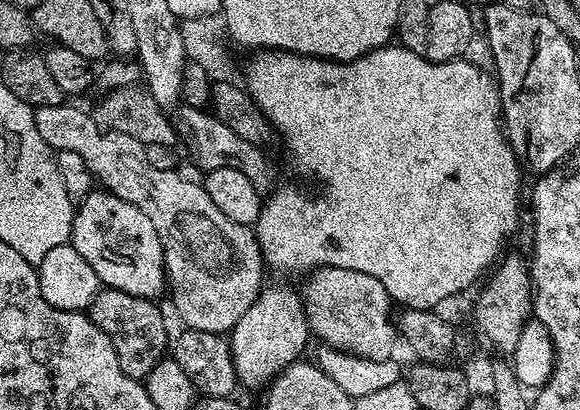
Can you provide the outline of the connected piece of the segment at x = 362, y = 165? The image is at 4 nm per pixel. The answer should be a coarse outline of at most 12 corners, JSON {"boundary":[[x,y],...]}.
{"boundary":[[399,45],[261,50],[271,270],[430,311],[501,258],[500,88]]}

